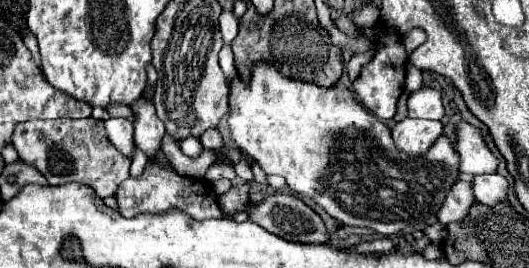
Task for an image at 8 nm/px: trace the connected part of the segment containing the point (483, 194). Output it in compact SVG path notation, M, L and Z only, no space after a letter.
M486 173L486 175L472 177L472 193L476 201L484 205L496 205L498 201L506 201L506 189L508 189L508 183L498 173Z

